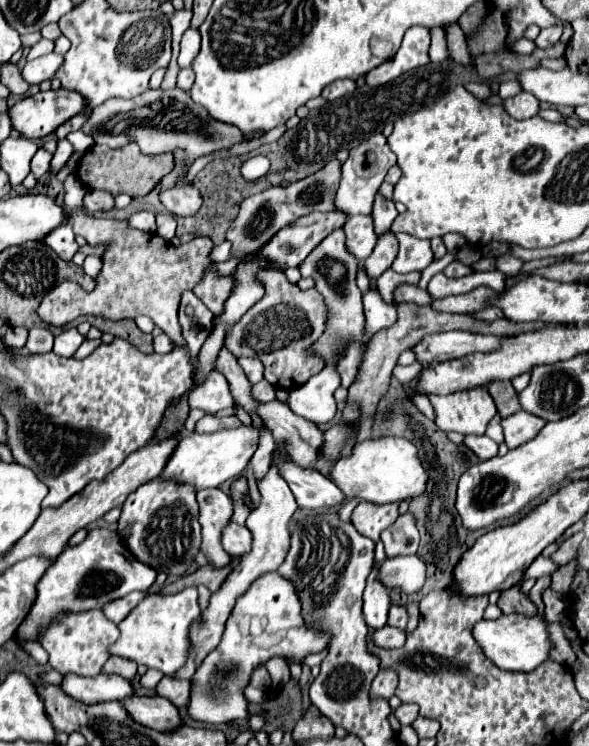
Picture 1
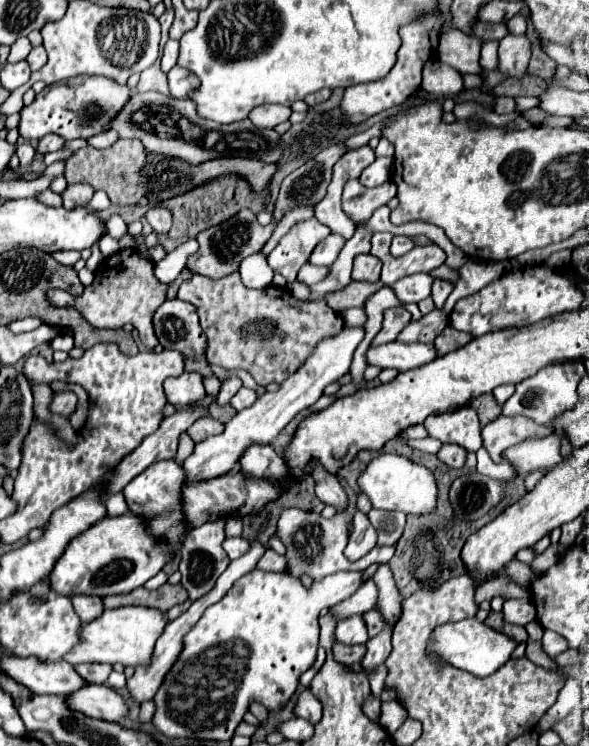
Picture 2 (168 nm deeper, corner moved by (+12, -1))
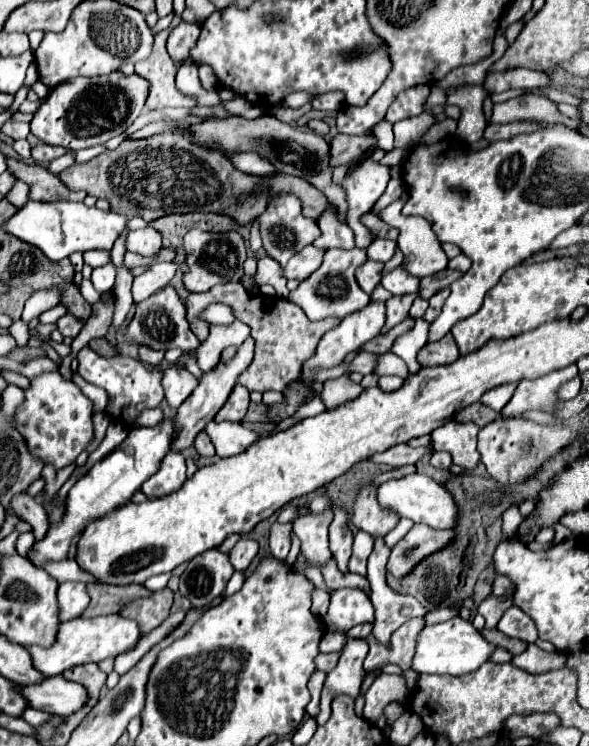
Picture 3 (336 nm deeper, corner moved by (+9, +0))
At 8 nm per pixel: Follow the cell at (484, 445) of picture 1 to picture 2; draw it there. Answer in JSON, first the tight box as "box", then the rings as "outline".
{"box":[436,444,466,468],"outline":[[[444,444],[436,456],[440,458],[440,462],[444,462],[450,468],[462,468],[466,460],[466,450],[456,444]]]}

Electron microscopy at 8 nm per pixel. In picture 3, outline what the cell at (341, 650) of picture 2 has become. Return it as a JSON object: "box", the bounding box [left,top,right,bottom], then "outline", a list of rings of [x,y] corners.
{"box":[315,653,339,673],"outline":[[[321,653],[321,655],[315,659],[315,665],[317,665],[319,671],[329,673],[331,669],[335,669],[337,659],[339,659],[339,653]]]}

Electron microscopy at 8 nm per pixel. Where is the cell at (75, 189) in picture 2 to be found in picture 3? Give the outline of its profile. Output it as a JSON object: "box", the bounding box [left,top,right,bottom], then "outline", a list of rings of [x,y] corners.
{"box":[7,159,87,201],"outline":[[[7,159],[7,169],[21,181],[29,183],[31,187],[31,201],[57,201],[57,199],[67,199],[67,201],[83,201],[87,197],[85,191],[71,191],[59,177],[51,175],[45,167],[35,165],[35,163],[25,163],[25,161],[15,161]]]}

